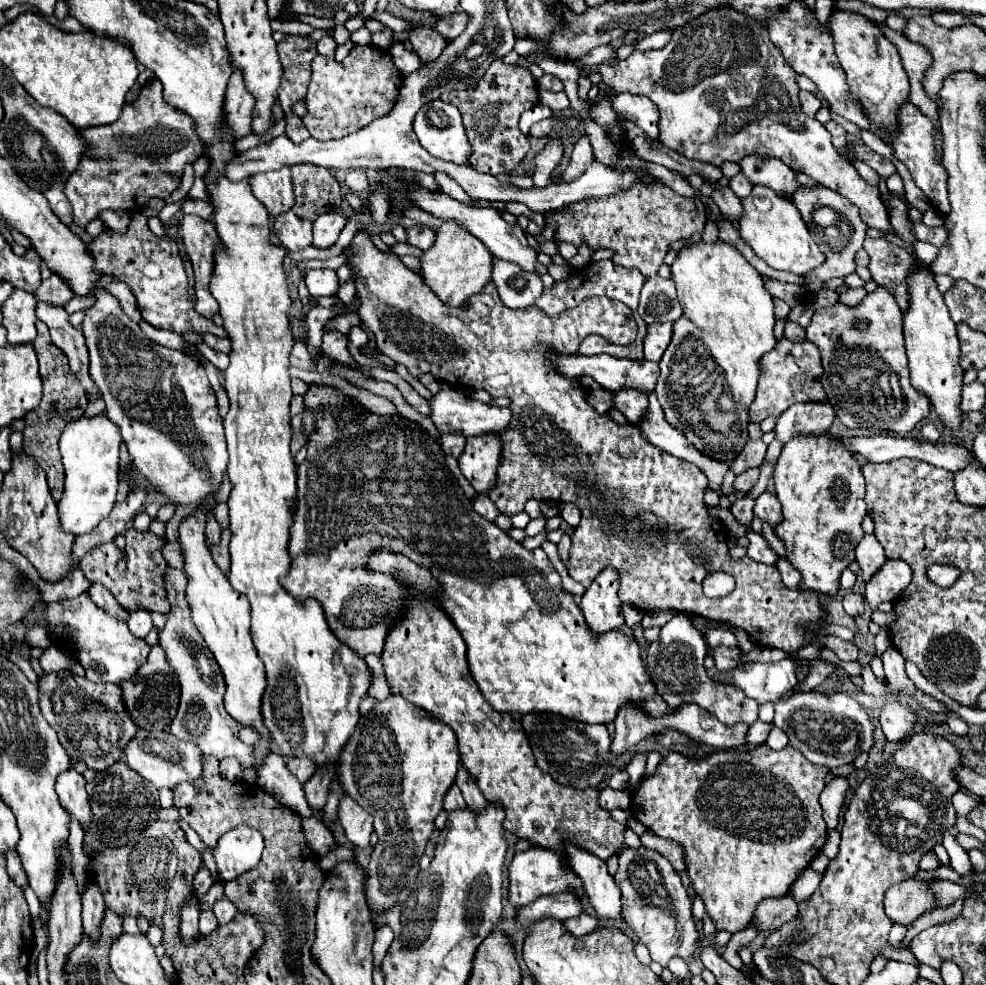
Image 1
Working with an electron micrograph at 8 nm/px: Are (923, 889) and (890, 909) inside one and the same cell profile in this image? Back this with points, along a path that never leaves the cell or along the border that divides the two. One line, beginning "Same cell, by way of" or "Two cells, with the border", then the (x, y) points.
Same cell, by way of (904, 890)

